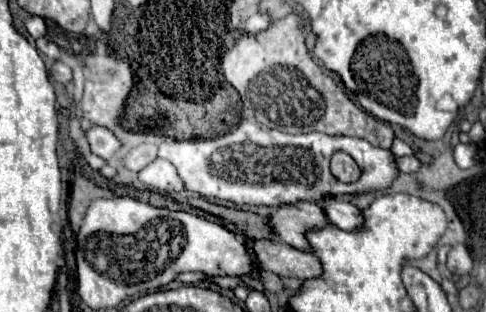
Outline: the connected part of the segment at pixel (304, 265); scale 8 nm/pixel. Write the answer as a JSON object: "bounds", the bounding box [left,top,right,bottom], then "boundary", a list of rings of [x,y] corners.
{"bounds":[253,238,321,280],"boundary":[[[277,238],[255,240],[253,254],[261,270],[269,270],[279,276],[293,276],[299,280],[307,280],[321,274],[321,264],[317,256],[281,244],[277,242]]]}

